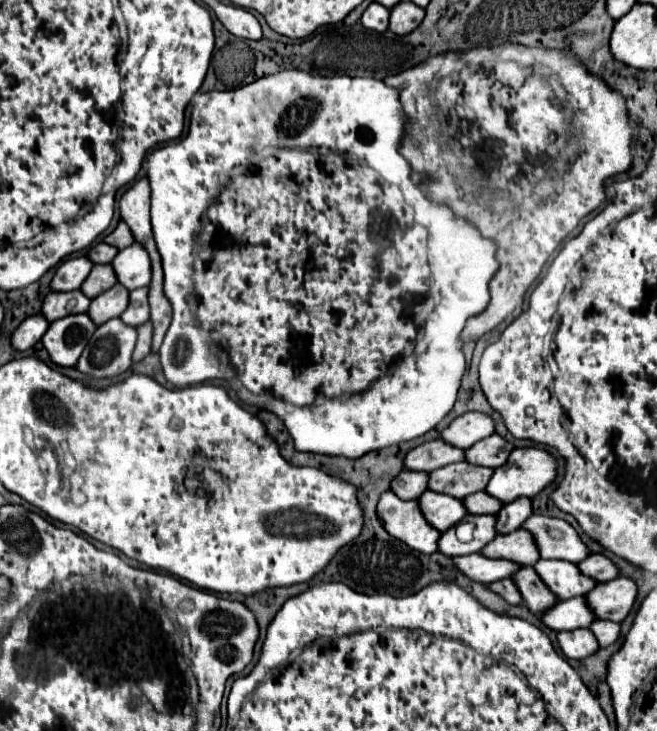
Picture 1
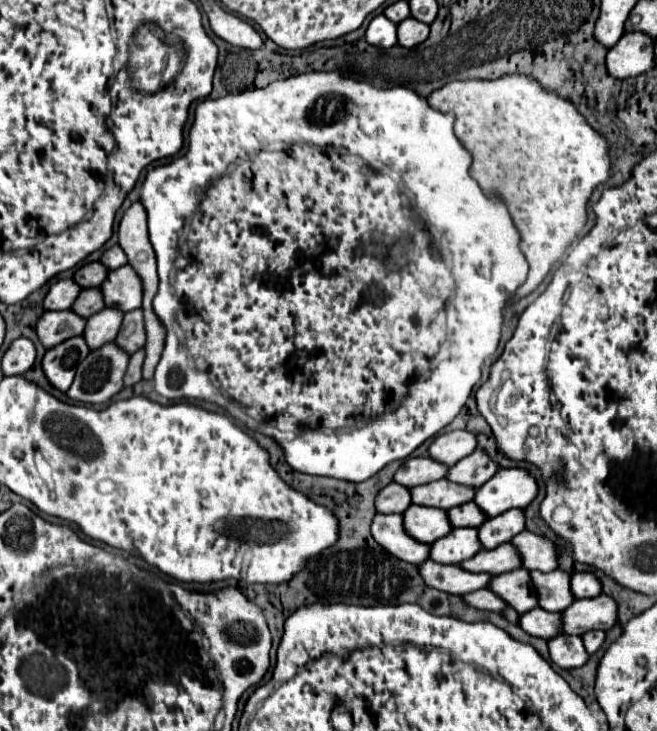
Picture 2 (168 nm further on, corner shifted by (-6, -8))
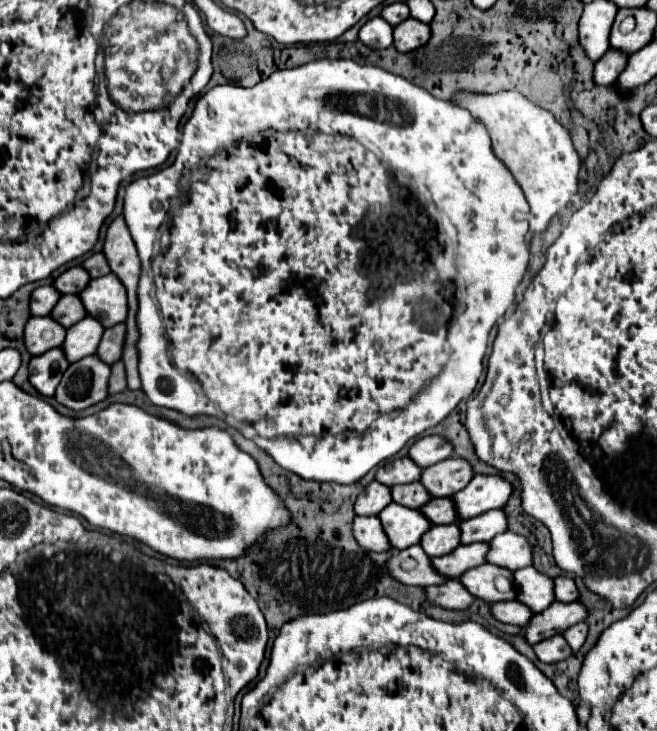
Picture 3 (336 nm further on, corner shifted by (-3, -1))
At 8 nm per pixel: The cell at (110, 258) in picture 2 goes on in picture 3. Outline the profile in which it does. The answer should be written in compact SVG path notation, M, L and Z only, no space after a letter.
M97 252L97 254L89 256L89 258L83 262L83 268L91 274L91 278L99 278L99 276L103 276L103 274L109 274L109 270L111 270L103 252Z

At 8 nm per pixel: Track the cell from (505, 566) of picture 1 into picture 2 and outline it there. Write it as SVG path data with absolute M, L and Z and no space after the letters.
M432 559L418 565L418 571L428 587L438 591L450 591L450 595L466 595L488 585L490 575L486 573L468 573L458 565L442 565Z

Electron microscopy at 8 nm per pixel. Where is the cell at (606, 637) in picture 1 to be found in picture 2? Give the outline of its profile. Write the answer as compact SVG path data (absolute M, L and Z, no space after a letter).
M586 631L586 635L582 635L582 641L584 641L584 647L586 651L592 655L600 649L600 645L604 643L604 637L606 633L604 631Z

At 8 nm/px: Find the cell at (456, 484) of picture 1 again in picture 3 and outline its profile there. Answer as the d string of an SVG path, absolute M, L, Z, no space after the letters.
M411 482L411 484L401 484L401 486L393 486L391 488L393 494L393 502L403 504L407 508L421 508L423 504L427 504L433 496L427 492L427 488L421 482Z

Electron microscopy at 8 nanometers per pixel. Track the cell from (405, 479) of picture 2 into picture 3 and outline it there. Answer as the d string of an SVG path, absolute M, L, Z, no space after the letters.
M409 456L405 458L395 458L391 462L387 462L385 466L381 466L377 470L375 480L387 486L397 486L397 484L409 484L415 480L421 480L421 472L423 468L417 466Z

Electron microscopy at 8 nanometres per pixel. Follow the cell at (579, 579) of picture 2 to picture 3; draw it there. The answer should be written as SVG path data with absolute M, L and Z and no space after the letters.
M559 576L555 578L555 598L561 602L573 602L579 598L579 590L575 586L573 578L567 576Z

